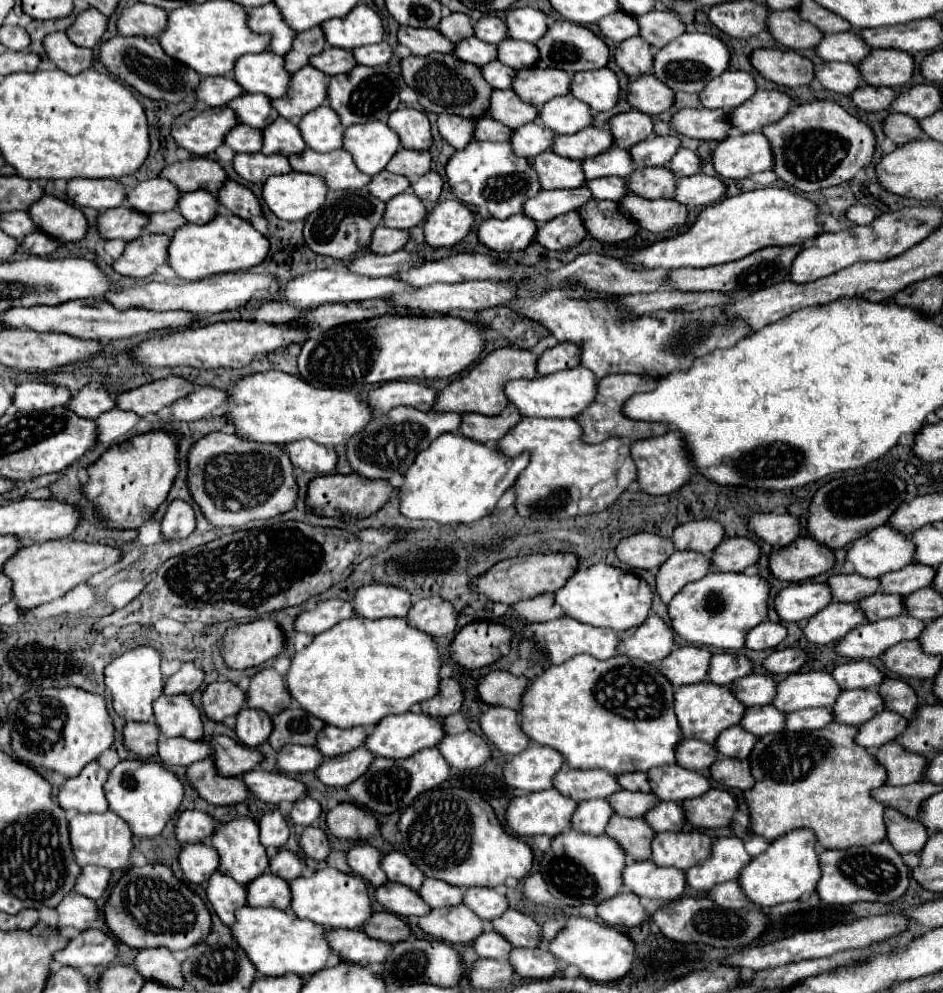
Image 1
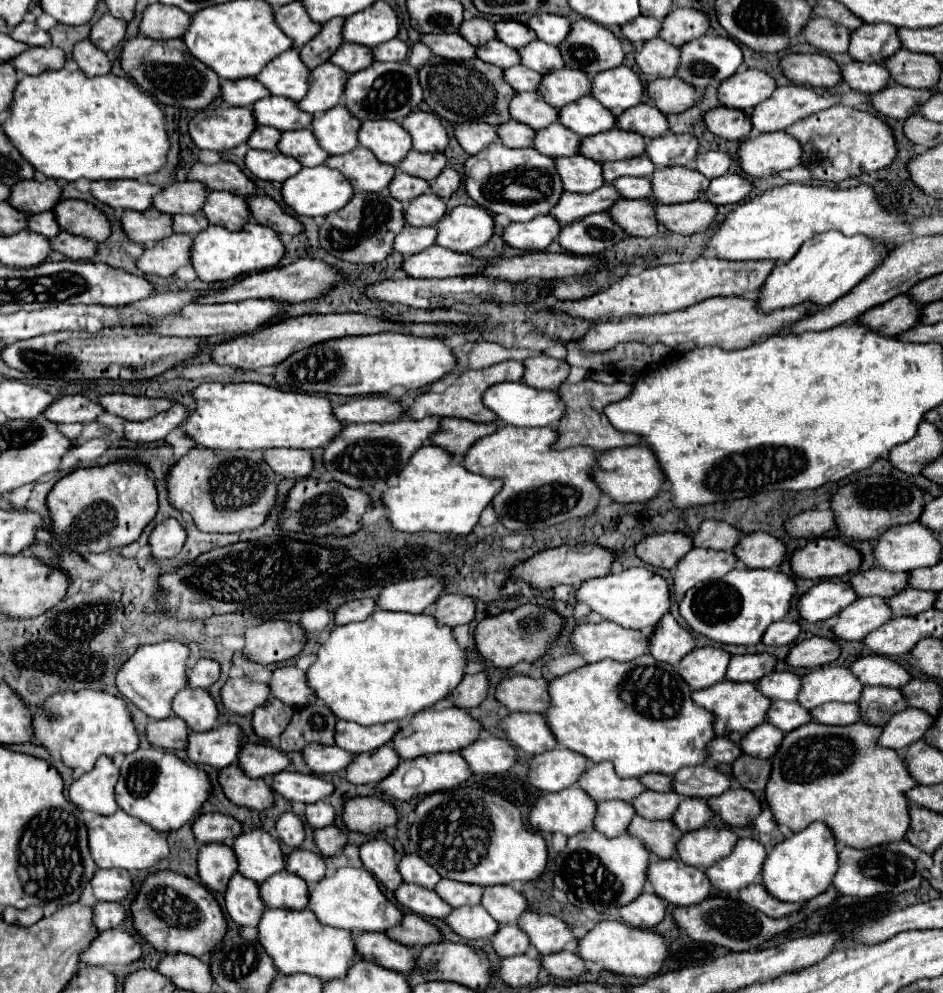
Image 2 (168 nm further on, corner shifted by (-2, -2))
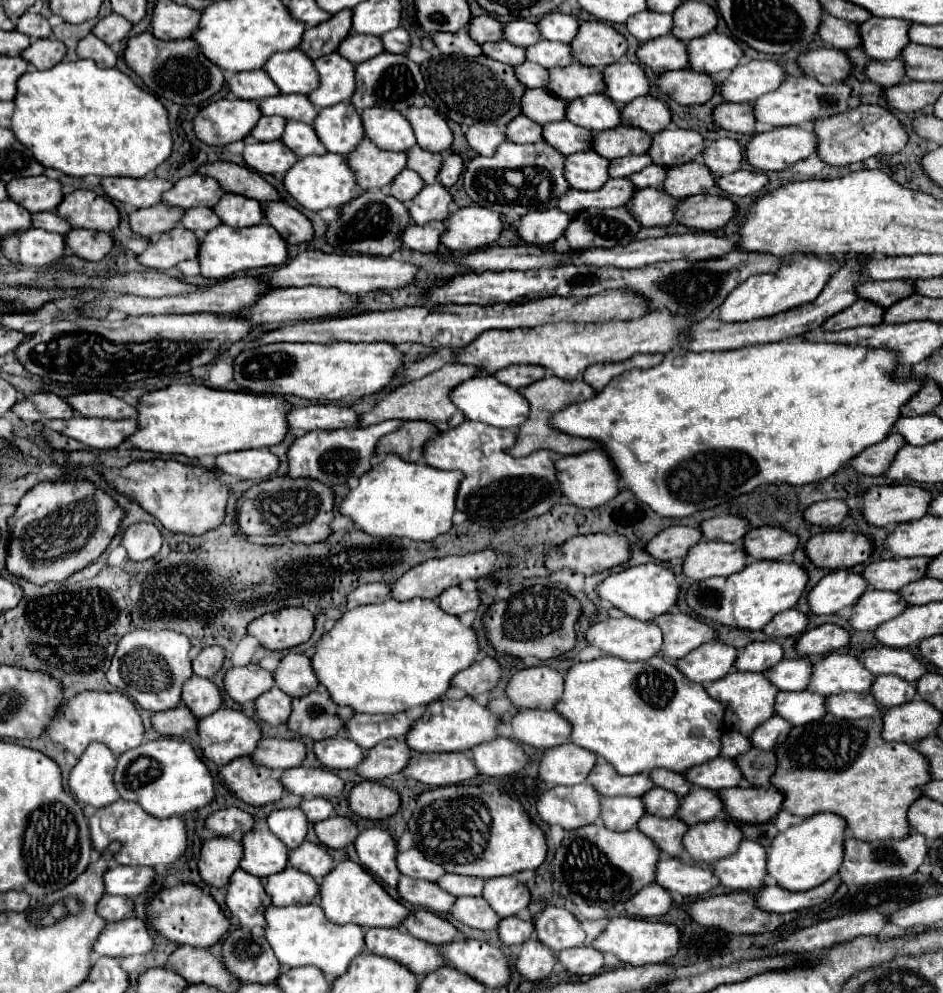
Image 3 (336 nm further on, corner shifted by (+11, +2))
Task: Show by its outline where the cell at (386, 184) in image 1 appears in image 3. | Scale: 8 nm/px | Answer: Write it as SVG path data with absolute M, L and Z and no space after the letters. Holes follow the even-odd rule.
M405 168L405 172L401 172L401 176L397 176L397 180L391 184L391 196L407 204L421 192L423 186L425 186L423 178L417 172Z

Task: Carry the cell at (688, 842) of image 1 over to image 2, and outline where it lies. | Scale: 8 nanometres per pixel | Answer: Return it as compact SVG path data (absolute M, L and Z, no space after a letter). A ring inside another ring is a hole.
M704 826L694 832L686 832L676 844L676 856L694 868L708 868L720 858L728 856L736 844L738 836L726 828Z

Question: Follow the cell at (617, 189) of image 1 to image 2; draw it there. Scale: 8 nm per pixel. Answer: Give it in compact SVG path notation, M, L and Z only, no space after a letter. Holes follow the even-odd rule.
M622 176L622 178L612 180L610 184L616 188L620 198L626 198L626 200L642 200L642 198L650 196L650 180L648 178Z

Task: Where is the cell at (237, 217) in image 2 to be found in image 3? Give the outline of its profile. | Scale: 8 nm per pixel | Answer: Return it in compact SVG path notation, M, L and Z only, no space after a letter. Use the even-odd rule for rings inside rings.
M225 194L221 202L215 206L215 212L219 214L223 224L235 228L257 226L265 222L265 210L261 202L245 198L241 194Z

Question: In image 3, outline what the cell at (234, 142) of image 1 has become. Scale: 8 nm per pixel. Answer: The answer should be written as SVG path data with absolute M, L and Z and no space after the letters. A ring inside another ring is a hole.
M261 116L259 124L253 128L251 136L259 142L271 142L271 140L279 140L283 134L283 120L281 116Z

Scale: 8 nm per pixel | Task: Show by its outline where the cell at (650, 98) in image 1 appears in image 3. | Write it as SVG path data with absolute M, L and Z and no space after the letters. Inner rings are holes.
M687 68L661 74L659 88L667 96L671 96L677 104L683 104L683 106L705 104L715 94L715 82L709 74L689 72Z

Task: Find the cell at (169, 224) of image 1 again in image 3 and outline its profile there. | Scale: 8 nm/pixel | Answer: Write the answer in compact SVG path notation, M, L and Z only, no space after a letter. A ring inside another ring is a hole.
M189 208L185 212L185 216L181 218L181 226L191 228L193 232L201 234L201 232L209 232L213 228L217 228L221 224L221 220L217 218L217 214L213 212L213 208Z

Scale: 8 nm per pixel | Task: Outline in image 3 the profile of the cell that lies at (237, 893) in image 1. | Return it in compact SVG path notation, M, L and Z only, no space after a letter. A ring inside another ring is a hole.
M239 868L229 882L225 902L241 926L267 928L265 910L271 906L271 896L265 892L261 878Z

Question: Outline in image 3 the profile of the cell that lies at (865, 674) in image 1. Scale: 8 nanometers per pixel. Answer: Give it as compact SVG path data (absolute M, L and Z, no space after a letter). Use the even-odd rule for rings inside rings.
M875 646L863 652L861 660L877 676L897 674L909 682L917 682L927 672L927 666L919 658L915 658L909 650L899 650L899 648L889 648L889 646L881 646L881 648Z

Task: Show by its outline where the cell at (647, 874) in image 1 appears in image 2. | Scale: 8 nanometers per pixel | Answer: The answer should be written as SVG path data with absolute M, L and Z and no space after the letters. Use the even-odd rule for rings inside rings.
M676 858L652 860L646 868L646 880L658 898L674 906L698 904L712 890L702 870L686 866Z

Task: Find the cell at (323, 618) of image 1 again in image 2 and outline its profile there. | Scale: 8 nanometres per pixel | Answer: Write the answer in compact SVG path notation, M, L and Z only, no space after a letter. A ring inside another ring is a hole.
M366 598L366 600L352 600L342 604L336 612L334 612L334 624L342 626L342 624L350 624L350 622L358 622L358 620L366 620L374 610L374 598Z

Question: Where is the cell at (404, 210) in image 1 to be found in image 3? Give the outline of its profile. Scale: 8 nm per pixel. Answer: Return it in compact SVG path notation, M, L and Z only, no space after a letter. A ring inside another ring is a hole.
M435 182L431 186L425 186L407 206L409 206L413 220L419 226L423 226L433 220L449 218L451 202L453 202L453 196L449 194L449 190L443 184Z

